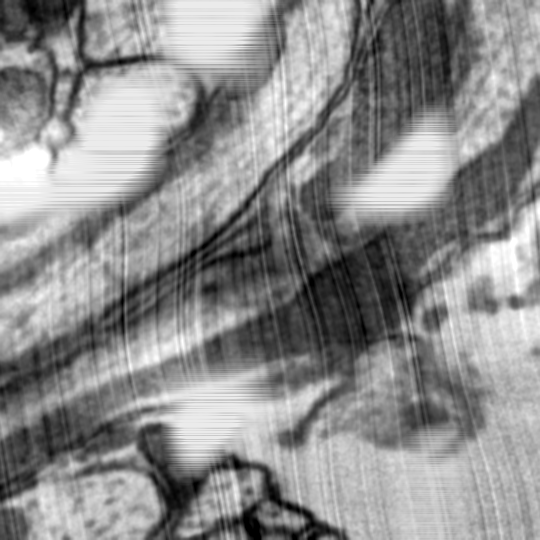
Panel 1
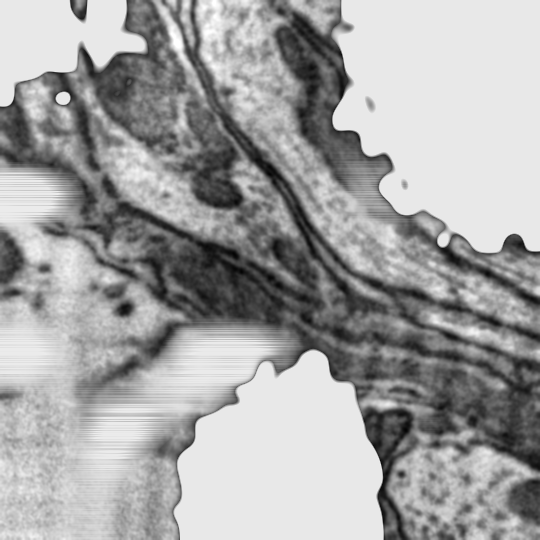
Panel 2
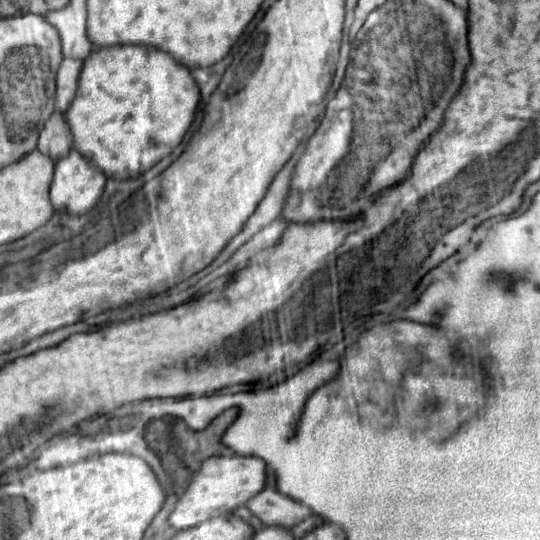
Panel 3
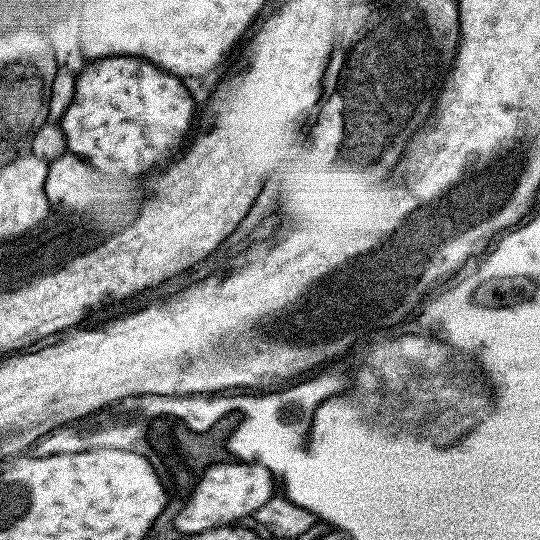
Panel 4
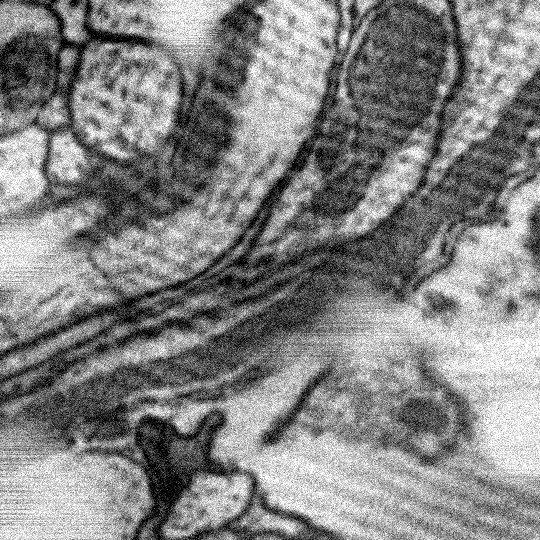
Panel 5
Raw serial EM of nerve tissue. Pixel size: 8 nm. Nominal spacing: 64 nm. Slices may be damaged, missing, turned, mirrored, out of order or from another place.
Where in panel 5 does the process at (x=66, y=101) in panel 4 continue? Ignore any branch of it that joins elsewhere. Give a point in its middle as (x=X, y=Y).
(x=69, y=59)

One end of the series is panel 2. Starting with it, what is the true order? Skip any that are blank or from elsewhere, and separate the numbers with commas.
2, 5, 1, 3, 4

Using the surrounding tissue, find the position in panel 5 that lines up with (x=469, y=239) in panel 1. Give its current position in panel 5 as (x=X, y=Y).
(x=469, y=225)

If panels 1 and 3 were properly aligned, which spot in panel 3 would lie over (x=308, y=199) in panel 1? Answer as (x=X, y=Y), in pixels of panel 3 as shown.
(x=320, y=201)

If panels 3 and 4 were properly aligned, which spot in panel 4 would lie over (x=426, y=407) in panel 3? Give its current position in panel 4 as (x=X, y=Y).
(x=430, y=417)

